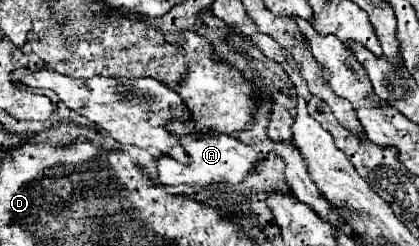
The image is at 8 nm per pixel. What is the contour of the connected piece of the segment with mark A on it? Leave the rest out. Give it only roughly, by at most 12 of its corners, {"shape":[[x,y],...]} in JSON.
{"shape":[[232,135],[180,137],[188,163],[158,157],[164,185],[238,183],[258,155]]}

